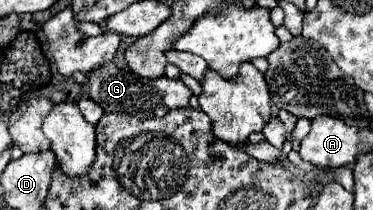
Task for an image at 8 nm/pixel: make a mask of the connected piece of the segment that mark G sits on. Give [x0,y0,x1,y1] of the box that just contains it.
[87,64,191,114]

